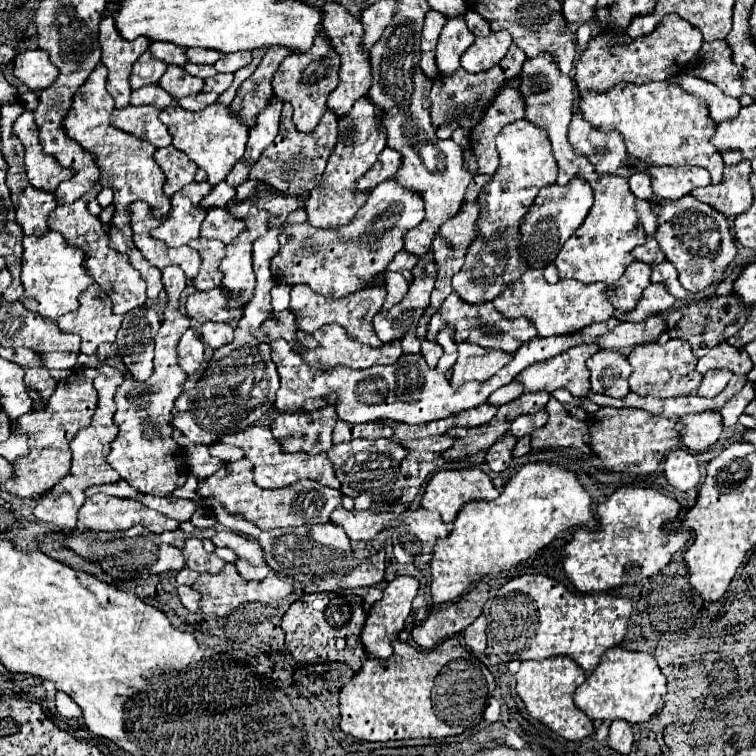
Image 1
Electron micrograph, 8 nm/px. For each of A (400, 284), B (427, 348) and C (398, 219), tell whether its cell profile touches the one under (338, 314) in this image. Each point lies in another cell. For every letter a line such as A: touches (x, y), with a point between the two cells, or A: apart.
A: touches (384, 298)
B: apart
C: touches (324, 295)

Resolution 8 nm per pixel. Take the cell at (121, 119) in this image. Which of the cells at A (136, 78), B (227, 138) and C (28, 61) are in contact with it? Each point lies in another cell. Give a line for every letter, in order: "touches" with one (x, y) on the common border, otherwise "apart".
A: apart
B: touches (165, 126)
C: apart

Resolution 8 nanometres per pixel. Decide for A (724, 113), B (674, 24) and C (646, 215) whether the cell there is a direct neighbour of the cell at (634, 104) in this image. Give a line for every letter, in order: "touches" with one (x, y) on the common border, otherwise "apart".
A: touches (696, 95)
B: touches (621, 83)
C: apart

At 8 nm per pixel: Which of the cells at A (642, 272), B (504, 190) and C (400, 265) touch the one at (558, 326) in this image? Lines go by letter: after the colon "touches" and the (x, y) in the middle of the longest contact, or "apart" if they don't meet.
A: touches (609, 299)
B: touches (510, 283)
C: apart

